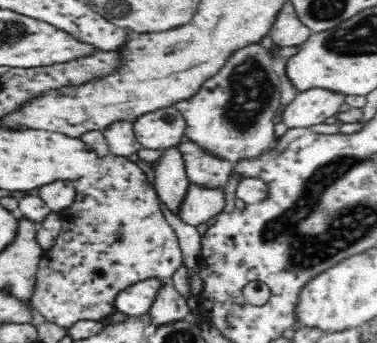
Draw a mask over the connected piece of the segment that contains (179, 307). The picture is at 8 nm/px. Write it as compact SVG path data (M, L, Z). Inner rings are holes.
M168 280L162 282L162 286L158 289L155 301L149 310L152 323L159 327L173 320L181 320L191 310L184 297L173 287Z

